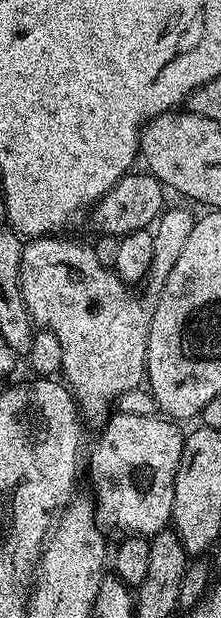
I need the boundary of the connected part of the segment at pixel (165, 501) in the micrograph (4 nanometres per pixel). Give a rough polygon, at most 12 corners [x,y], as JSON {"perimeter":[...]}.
{"perimeter":[[115,411],[90,452],[96,515],[152,537],[171,523],[184,432]]}

